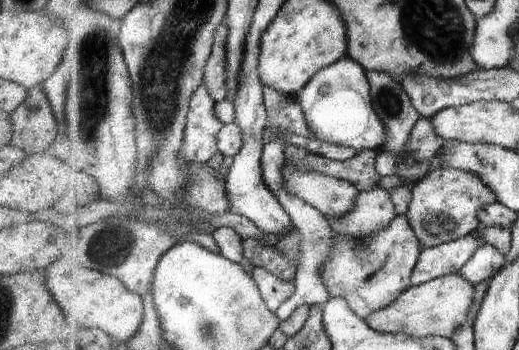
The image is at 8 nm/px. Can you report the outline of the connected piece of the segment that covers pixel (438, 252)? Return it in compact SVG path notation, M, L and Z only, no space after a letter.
M475 234L456 239L455 241L425 248L412 276L415 286L442 278L451 274L459 274L469 260L485 245Z

